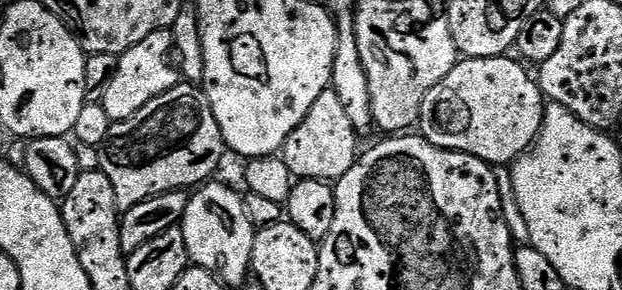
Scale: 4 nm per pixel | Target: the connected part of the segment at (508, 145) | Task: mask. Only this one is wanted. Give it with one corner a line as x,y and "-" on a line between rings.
505,55
457,60
450,75
446,75
446,79
438,83
438,87
430,87
430,91
426,91
418,122
419,136
427,139
434,147
474,155
493,167
508,167
523,157
535,145
540,128
544,125
546,98
540,90
537,78
533,74
531,77
519,60
511,61
510,58
511,56

